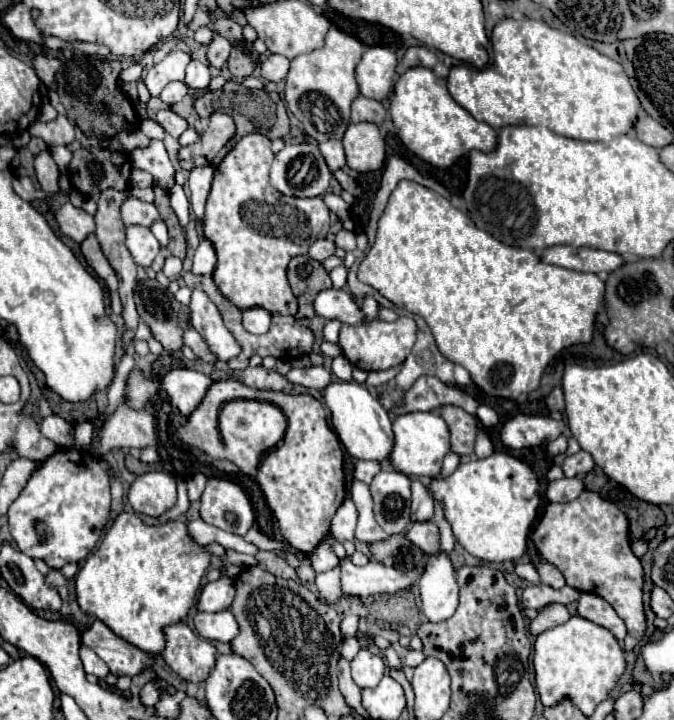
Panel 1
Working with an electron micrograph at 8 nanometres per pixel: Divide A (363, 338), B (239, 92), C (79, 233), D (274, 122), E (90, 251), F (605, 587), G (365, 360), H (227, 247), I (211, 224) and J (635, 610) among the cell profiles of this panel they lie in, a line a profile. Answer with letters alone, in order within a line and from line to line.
A G
B D
C
E
F J
H I

